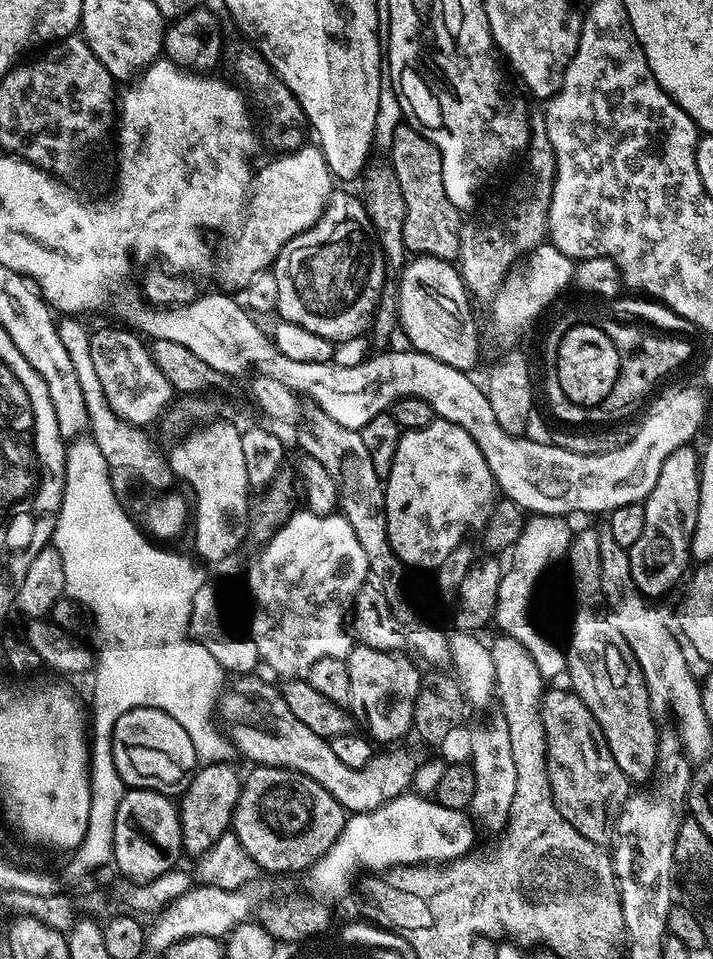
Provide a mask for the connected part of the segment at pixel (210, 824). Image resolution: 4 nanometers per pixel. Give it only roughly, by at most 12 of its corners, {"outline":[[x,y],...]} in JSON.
{"outline":[[228,762],[204,764],[178,807],[199,858],[232,827],[242,787]]}

